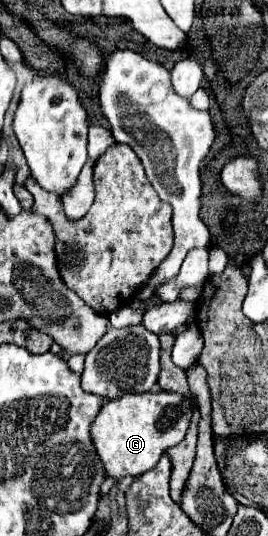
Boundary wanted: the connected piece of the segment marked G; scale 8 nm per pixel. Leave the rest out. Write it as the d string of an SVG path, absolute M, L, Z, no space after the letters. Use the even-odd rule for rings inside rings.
M166 390L130 392L106 402L92 424L92 440L104 460L106 474L120 480L124 476L140 476L154 468L168 448L184 440L194 408L192 398Z

